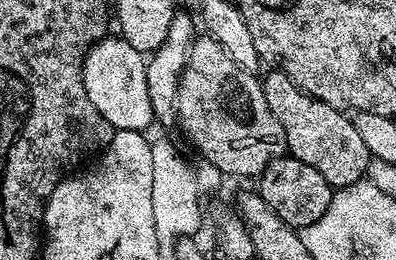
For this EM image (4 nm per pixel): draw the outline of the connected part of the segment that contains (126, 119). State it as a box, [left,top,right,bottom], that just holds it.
[82,36,155,131]

